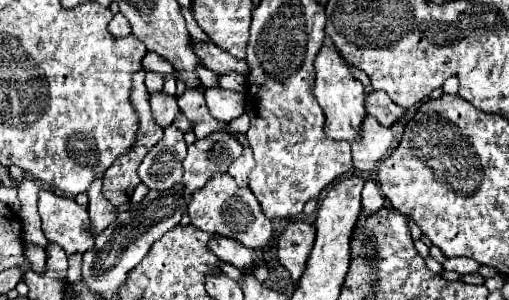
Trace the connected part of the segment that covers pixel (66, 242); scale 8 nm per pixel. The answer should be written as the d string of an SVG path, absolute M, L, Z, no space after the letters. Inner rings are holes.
M40 191L40 217L48 241L58 243L68 255L94 247L94 233L88 209L70 197Z

